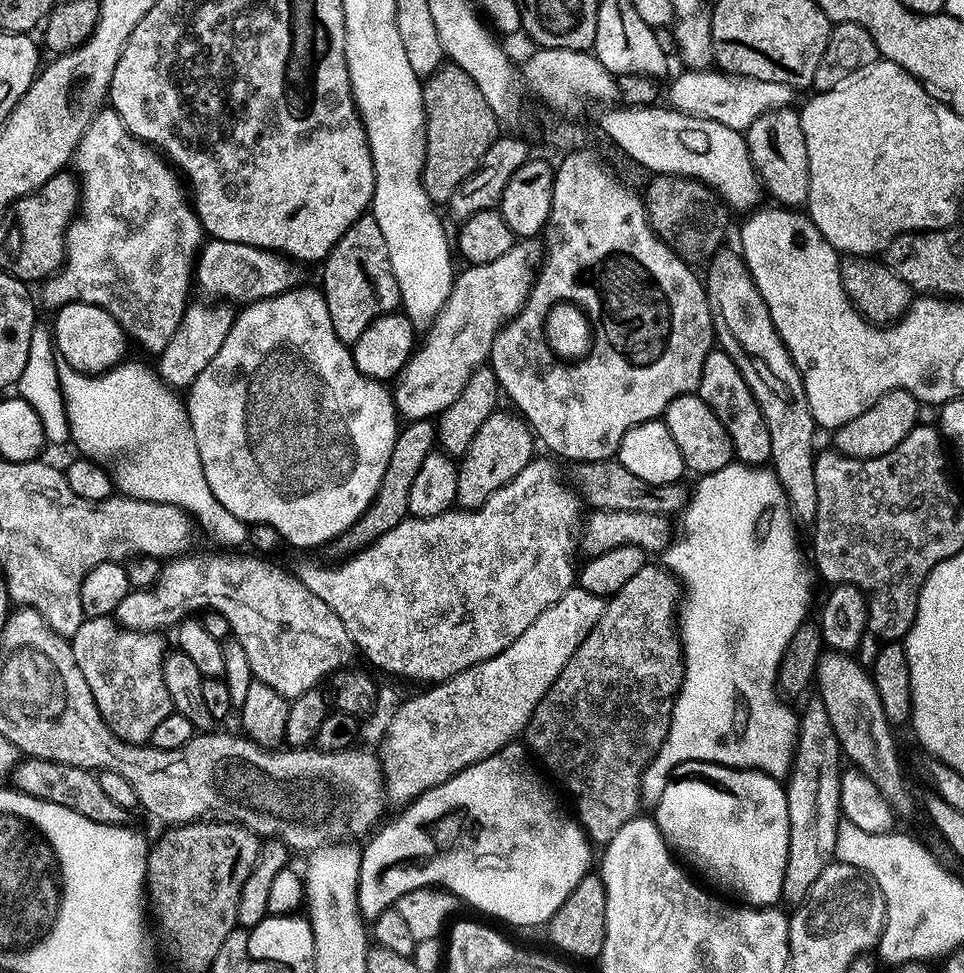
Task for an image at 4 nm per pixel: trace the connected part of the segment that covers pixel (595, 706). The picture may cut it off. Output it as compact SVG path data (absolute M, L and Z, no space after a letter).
M645 562L642 570L638 570L638 574L634 574L634 578L630 578L630 582L626 582L626 586L622 586L622 590L618 590L615 596L605 603L602 618L598 618L594 630L590 630L590 634L586 634L582 646L578 646L578 650L574 650L570 662L566 662L566 666L562 666L562 674L558 674L558 678L554 678L550 690L546 690L546 694L540 699L536 709L532 711L528 727L522 733L527 751L531 755L533 752L564 783L565 790L572 795L572 804L576 807L575 819L584 829L585 836L596 846L608 844L610 838L614 838L614 834L618 834L618 830L622 830L622 826L626 826L626 822L630 822L633 816L641 811L640 780L644 777L649 762L656 757L666 738L672 721L672 707L676 701L676 695L680 693L680 684L684 681L684 653L680 647L678 631L678 601L682 596L682 585L667 568L659 563L656 564Z

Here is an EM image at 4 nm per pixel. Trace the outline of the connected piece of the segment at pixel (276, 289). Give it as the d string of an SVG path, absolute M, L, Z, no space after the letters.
M209 239L198 253L194 265L194 280L198 288L212 295L209 297L243 306L289 291L294 281L292 281L292 268L287 263L291 264L281 253L269 252L266 248Z

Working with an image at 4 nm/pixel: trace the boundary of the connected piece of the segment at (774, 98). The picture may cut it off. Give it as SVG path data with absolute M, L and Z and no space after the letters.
M684 70L682 72L681 76L673 82L672 89L669 92L667 89L667 103L678 112L685 112L691 116L701 116L714 122L722 122L722 126L730 126L738 133L743 133L750 126L750 122L754 122L754 118L758 118L763 112L768 112L771 108L786 108L793 103L793 88L782 82L766 82L765 80L756 80L753 76L725 74L720 70Z

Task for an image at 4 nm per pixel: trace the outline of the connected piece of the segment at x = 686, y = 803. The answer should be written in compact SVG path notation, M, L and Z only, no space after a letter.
M688 760L674 768L654 808L664 840L710 881L740 894L751 907L771 907L781 899L789 806L787 791L777 777Z

